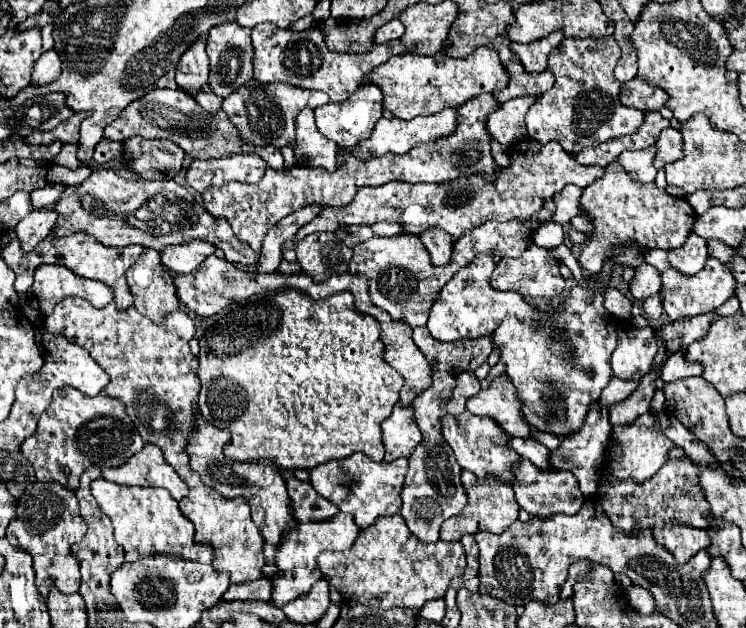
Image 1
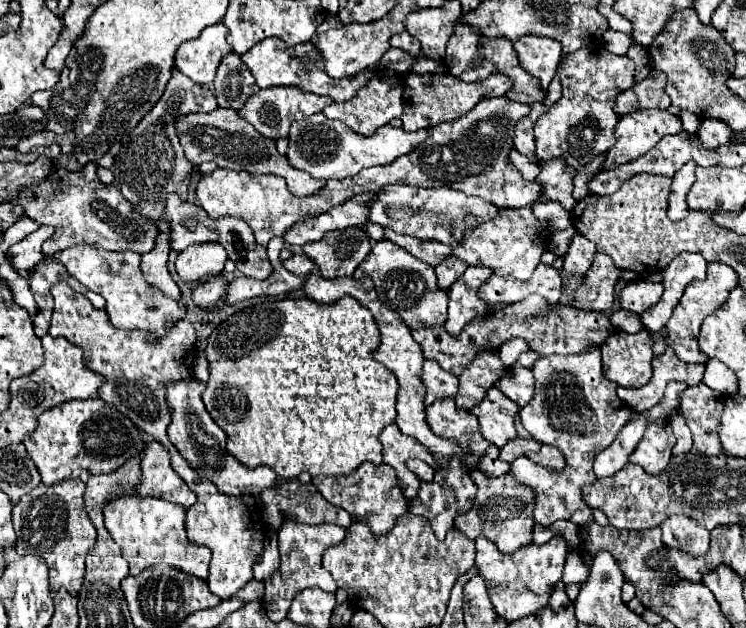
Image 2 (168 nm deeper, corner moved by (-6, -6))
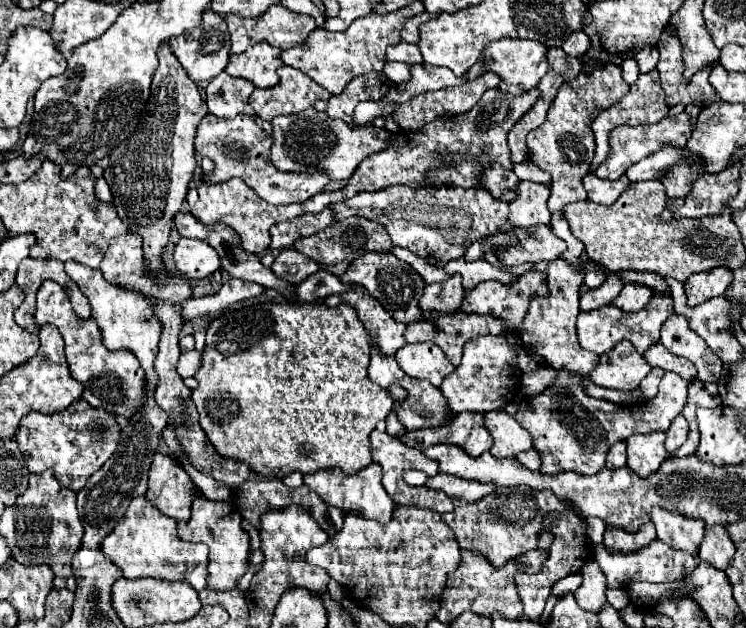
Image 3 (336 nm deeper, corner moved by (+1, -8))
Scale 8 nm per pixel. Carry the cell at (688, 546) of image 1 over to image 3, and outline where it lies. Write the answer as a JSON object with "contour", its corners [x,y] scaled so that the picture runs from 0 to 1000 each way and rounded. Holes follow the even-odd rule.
{"contour":[[[877,811],[874,833],[882,846],[882,858],[898,868],[901,874],[914,874],[930,881],[941,861],[944,849],[944,830],[914,823],[909,817],[893,814],[893,811]]]}

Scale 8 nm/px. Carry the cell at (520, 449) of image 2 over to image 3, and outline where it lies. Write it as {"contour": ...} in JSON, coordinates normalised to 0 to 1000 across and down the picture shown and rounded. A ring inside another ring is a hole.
{"contour":[[[676,651],[654,654],[649,667],[651,683],[662,696],[662,709],[657,721],[668,731],[692,728],[697,718],[708,718],[713,712],[713,696],[705,683],[700,683],[689,664],[684,664]]]}

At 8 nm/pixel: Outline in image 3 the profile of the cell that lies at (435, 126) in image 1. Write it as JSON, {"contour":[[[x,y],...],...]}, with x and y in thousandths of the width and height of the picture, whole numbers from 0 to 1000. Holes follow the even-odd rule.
{"contour":[[[410,174],[397,183],[370,186],[365,193],[367,202],[367,231],[365,231],[365,260],[373,272],[394,272],[394,275],[437,275],[445,288],[469,285],[477,263],[485,260],[493,247],[507,244],[523,234],[534,212],[523,212],[520,205],[507,205],[501,199],[493,202],[469,202],[456,189],[437,186],[424,174]]]}

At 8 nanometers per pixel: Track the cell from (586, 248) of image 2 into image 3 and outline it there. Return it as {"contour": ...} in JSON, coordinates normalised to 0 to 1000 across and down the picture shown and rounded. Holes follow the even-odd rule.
{"contour":[[[748,412],[735,422],[732,438],[735,438],[732,451],[735,451],[737,470],[735,476],[727,476],[727,473],[713,476],[700,514],[697,543],[702,553],[724,565],[735,584],[764,588],[764,591],[788,597],[802,581],[802,565],[783,559],[775,549],[775,537],[772,537],[772,505],[777,498],[775,476],[777,476],[777,457],[780,457],[780,435],[775,435],[775,428],[764,428],[759,416]]]}

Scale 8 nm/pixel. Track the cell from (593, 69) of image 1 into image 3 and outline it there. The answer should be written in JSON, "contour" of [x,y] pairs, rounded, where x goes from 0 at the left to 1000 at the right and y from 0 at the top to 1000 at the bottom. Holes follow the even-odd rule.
{"contour":[[[788,97],[788,107],[791,113],[786,113],[783,107],[772,126],[753,132],[745,158],[737,167],[732,193],[721,205],[708,212],[710,256],[727,272],[735,272],[743,288],[740,311],[735,317],[735,333],[740,339],[753,339],[753,333],[761,323],[786,320],[786,301],[780,298],[780,282],[788,275],[799,237],[791,199],[807,174],[815,174],[818,167],[828,164],[842,148],[842,132],[834,123],[831,104]]]}

